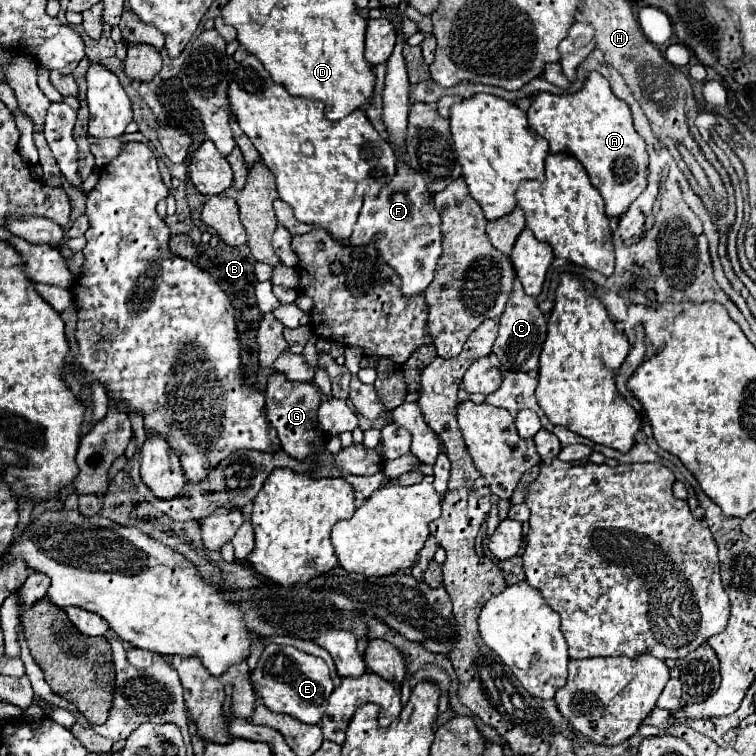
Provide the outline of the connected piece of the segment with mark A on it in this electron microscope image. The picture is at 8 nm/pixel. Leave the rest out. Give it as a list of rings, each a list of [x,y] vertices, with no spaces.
[[[597,72],[589,74],[577,94],[537,94],[527,118],[531,128],[549,142],[551,154],[571,154],[583,164],[591,184],[605,200],[607,216],[623,216],[627,206],[631,206],[643,188],[647,188],[649,154],[645,140],[633,128],[629,106],[613,96],[607,80]]]

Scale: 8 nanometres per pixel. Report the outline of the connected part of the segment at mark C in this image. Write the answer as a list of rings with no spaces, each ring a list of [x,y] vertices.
[[[515,278],[509,302],[505,306],[505,312],[501,314],[499,338],[495,340],[493,354],[501,362],[503,370],[511,370],[511,372],[535,370],[539,366],[537,360],[539,360],[539,354],[541,354],[541,346],[545,344],[545,336],[547,336],[547,318],[539,310],[537,300],[533,296],[527,296],[523,292],[521,282]]]

